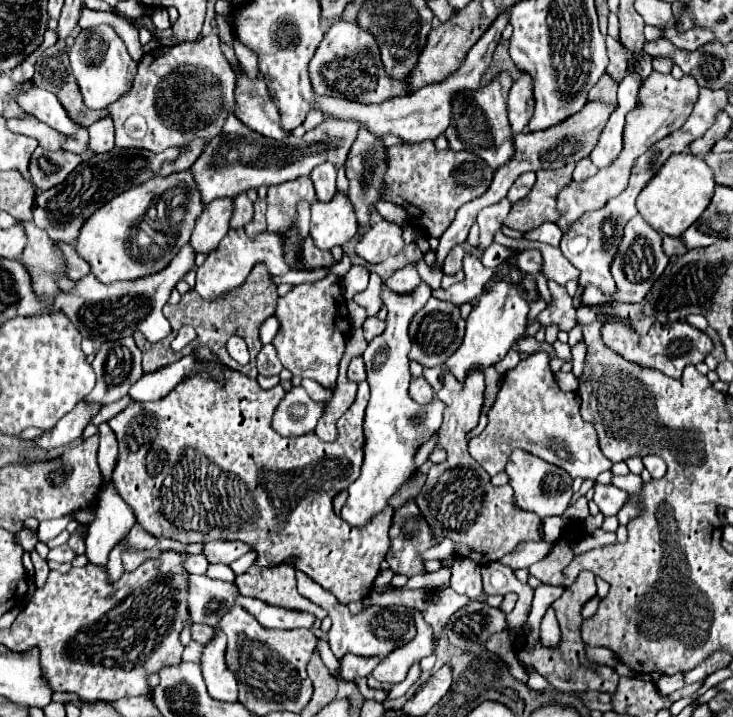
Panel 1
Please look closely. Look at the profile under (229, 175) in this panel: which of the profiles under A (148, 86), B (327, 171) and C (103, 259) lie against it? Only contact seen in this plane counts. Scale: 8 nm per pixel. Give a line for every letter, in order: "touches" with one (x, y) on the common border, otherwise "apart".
A: touches (221, 129)
B: touches (322, 163)
C: touches (197, 186)

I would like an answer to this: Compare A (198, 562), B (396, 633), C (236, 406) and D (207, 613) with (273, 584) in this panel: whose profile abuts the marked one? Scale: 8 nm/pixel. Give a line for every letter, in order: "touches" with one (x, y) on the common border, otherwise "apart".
A: apart
B: touches (308, 597)
C: touches (277, 564)
D: touches (238, 587)

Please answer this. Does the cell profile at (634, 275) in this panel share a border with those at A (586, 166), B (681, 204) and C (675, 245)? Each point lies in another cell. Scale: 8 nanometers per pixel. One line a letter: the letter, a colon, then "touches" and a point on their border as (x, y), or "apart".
A: apart
B: touches (649, 224)
C: touches (662, 247)

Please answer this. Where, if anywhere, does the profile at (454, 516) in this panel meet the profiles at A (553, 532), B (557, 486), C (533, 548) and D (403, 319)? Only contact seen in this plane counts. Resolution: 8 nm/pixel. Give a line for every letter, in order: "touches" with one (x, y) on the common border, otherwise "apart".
A: touches (540, 529)
B: touches (519, 506)
C: touches (517, 544)
D: touches (443, 411)

